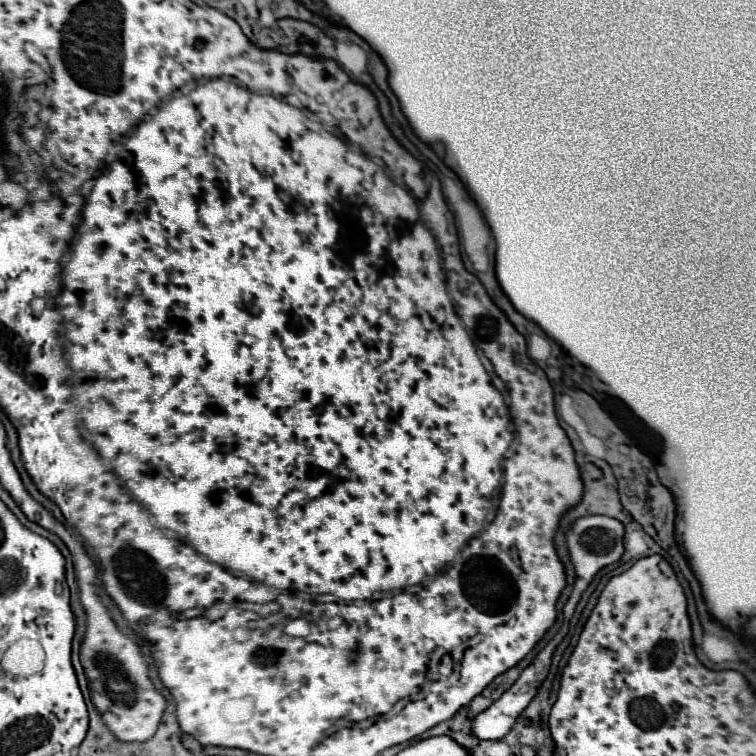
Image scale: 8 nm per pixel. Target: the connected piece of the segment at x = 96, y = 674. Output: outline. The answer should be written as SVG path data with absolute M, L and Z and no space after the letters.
M82 596L82 604L88 616L88 628L86 642L82 642L80 648L80 662L90 682L92 702L100 710L104 724L116 734L116 738L120 738L122 742L146 742L158 730L162 714L166 710L166 698L150 682L148 666L142 658L140 648L116 628L98 596Z

